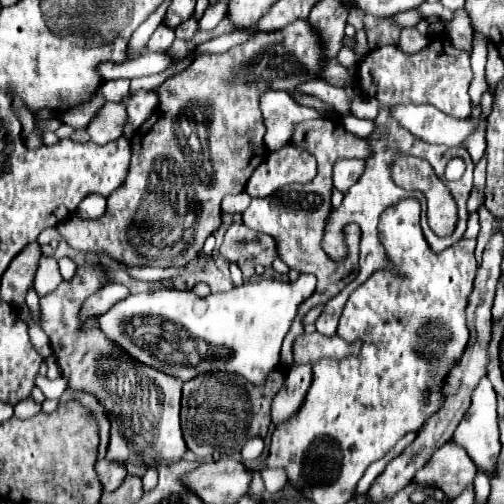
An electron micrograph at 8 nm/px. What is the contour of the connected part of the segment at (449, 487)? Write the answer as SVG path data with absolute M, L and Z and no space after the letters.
M447 441L431 455L425 467L415 475L415 481L419 485L439 487L455 499L465 485L473 483L475 473L477 467L473 467L473 461L465 455L465 449L453 441Z

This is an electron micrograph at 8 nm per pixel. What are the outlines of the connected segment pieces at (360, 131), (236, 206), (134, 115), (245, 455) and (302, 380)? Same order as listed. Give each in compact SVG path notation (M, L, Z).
M351 113L349 115L343 115L341 117L341 123L343 123L343 127L347 131L351 131L355 135L361 135L361 137L369 137L377 129L377 123L375 121L363 121L363 119L359 119L359 117L351 115Z
M241 193L241 195L227 195L223 199L223 213L229 213L229 215L239 215L243 213L251 203L251 197L247 197L247 193Z
M139 91L133 97L127 95L123 99L123 105L127 107L127 115L133 121L133 125L141 127L141 123L145 123L149 119L149 115L153 115L153 111L157 109L159 97L155 97L155 93Z
M253 437L245 443L241 449L241 455L243 461L255 460L263 452L264 440L259 437Z
M297 365L287 371L283 389L273 399L273 423L289 419L301 407L311 385L311 365Z

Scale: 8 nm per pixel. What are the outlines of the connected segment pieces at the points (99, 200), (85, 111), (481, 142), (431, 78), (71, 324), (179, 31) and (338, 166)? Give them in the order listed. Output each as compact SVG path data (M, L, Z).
M90 194L81 201L76 209L76 214L83 219L97 219L106 209L106 198Z
M97 91L97 93L91 97L91 101L83 103L83 105L67 111L67 113L63 113L61 119L63 119L65 125L71 125L71 127L75 127L75 129L87 127L89 121L91 121L91 117L93 117L103 105L105 105L105 99L103 99L103 95Z
M487 121L479 123L477 131L469 139L465 139L465 149L469 151L473 163L477 163L485 151L485 127L487 127Z
M443 35L433 37L431 43L417 55L405 55L395 45L379 47L359 61L357 67L365 69L365 73L359 71L359 85L363 95L375 97L383 107L397 103L429 103L457 119L467 119L471 113L471 99L467 89L473 71L469 65L469 55L455 49Z
M81 265L77 275L69 283L61 283L55 295L43 297L41 305L41 329L47 333L53 353L63 369L63 377L69 379L69 389L93 393L105 407L111 411L111 443L107 459L139 465L149 463L155 455L161 455L165 461L175 463L187 451L181 425L181 379L173 379L153 367L133 361L123 351L107 343L105 335L95 325L95 319L89 319L81 325L79 309L87 295L95 293L107 285L107 277L101 267Z
M189 17L187 21L183 21L181 25L175 27L175 35L179 39L191 39L197 31L199 31L199 21L195 17Z
M341 159L333 165L333 185L345 193L363 173L365 161L363 159Z

